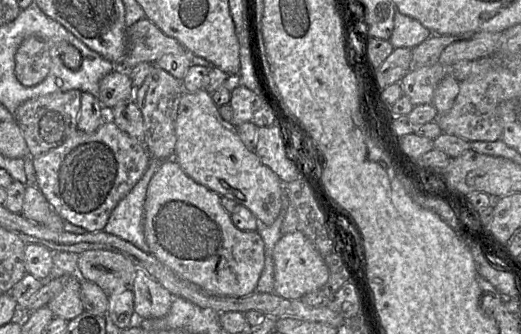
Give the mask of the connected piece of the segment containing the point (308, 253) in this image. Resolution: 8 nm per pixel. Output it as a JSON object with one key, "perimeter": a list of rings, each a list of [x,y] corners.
{"perimeter":[[[299,230],[282,235],[273,249],[274,293],[285,299],[301,299],[307,293],[321,289],[328,280],[329,269],[311,241]]]}

